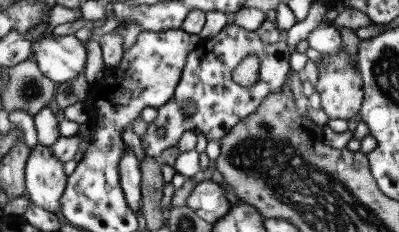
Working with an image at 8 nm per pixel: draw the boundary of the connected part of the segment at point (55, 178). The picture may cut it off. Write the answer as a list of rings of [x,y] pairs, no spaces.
[[[35,144],[25,165],[25,188],[31,203],[55,214],[61,212],[61,195],[68,176],[52,147]]]

